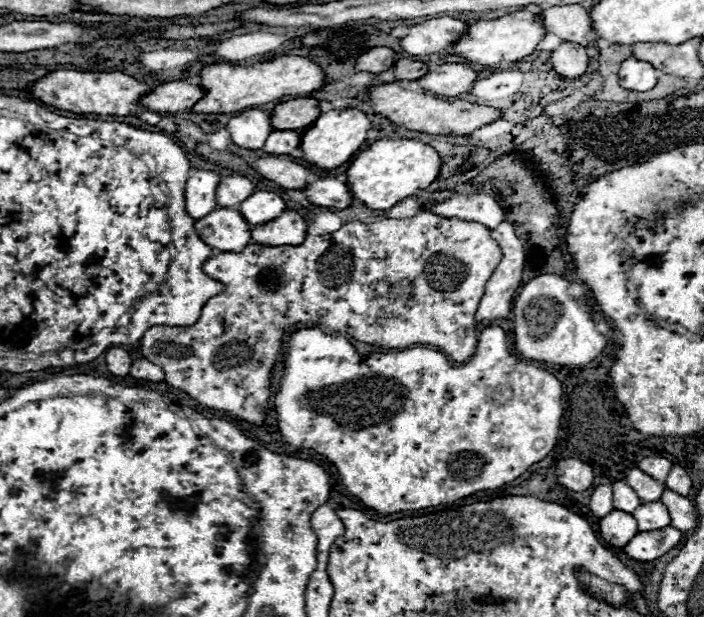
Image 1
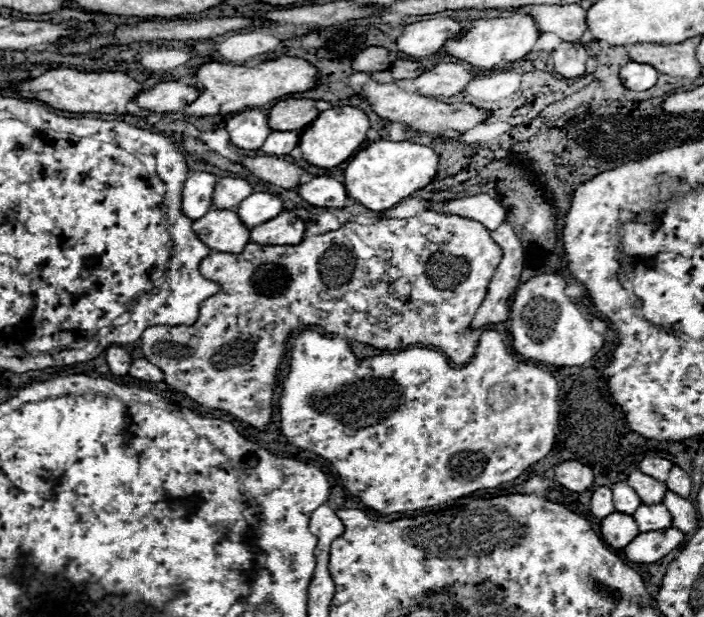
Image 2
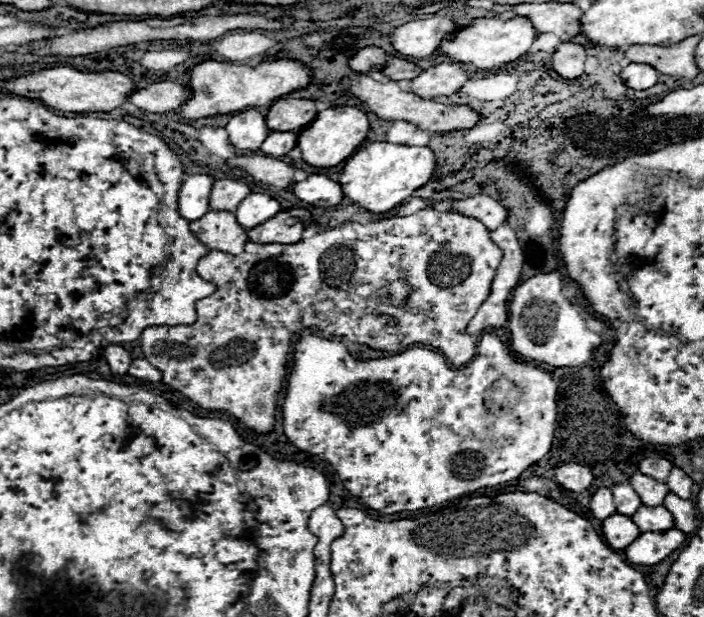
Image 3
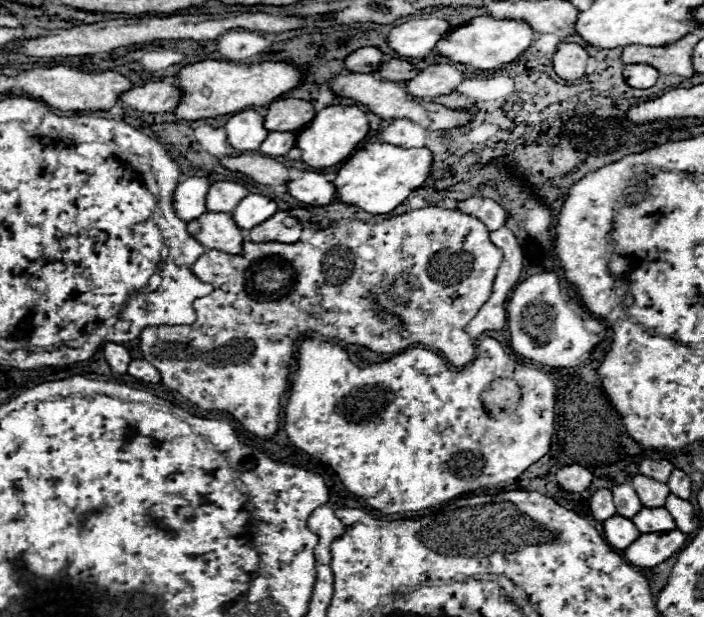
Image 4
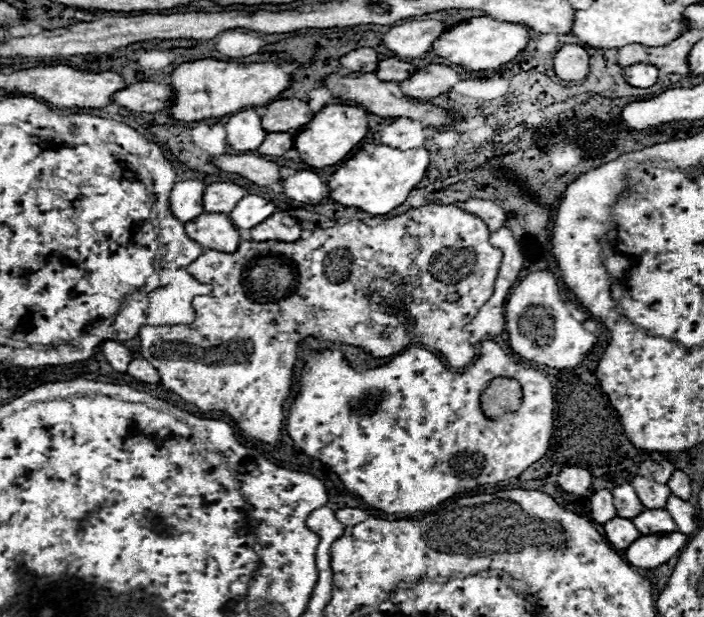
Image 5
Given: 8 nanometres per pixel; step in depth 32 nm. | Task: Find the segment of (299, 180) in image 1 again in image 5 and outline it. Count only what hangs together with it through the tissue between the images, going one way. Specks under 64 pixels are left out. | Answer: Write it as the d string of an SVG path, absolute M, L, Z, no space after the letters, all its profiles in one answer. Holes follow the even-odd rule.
M222 154L222 156L212 156L210 162L222 170L222 172L230 172L230 174L240 174L246 180L260 184L260 186L268 186L268 184L278 184L278 180L282 178L278 174L278 166L258 154Z

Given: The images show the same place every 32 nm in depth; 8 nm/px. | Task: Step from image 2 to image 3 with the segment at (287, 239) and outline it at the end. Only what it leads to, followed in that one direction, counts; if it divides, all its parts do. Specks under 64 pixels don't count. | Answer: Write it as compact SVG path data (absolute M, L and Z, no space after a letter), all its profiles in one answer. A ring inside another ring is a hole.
M280 212L278 216L270 218L270 222L262 222L262 226L256 226L248 232L248 238L252 242L260 244L296 244L302 240L302 222L290 216L288 212Z

